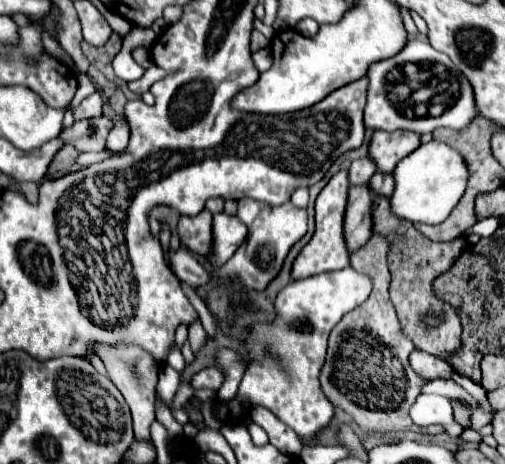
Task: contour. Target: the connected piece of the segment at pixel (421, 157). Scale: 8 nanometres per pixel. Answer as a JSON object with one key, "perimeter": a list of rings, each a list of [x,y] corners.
{"perimeter":[[[430,140],[422,144],[412,154],[402,158],[394,168],[394,194],[390,196],[390,210],[396,218],[408,220],[412,224],[440,224],[454,210],[464,194],[468,170],[462,156],[444,142]]]}

